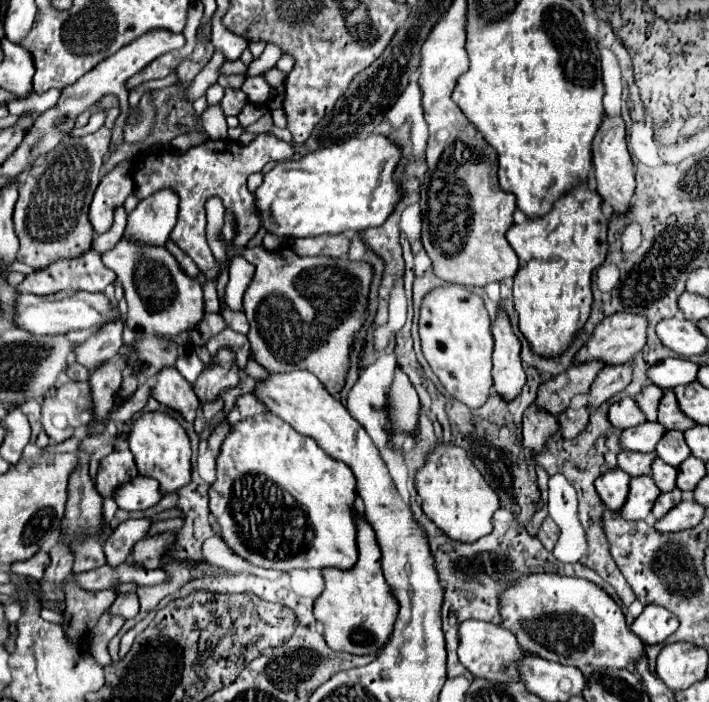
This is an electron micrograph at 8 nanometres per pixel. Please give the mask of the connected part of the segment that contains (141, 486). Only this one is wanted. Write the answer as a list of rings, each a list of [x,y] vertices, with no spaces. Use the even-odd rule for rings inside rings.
[[[138,476],[136,480],[124,484],[116,492],[114,500],[124,510],[148,510],[148,508],[156,506],[162,498],[164,498],[164,494],[160,492],[156,480],[152,480],[148,476]]]

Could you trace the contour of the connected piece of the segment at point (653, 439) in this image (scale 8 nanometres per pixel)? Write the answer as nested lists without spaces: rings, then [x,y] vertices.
[[[644,422],[636,428],[626,428],[620,432],[620,448],[632,452],[654,452],[660,436],[664,436],[664,426],[658,422]]]

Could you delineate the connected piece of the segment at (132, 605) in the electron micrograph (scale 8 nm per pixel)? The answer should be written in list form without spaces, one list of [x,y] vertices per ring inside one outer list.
[[[126,594],[126,596],[118,596],[114,600],[114,604],[108,610],[112,616],[122,616],[124,620],[134,618],[138,614],[138,598],[136,594]]]

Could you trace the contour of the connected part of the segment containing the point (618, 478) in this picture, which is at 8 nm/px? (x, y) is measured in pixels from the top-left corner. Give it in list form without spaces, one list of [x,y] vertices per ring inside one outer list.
[[[618,468],[608,470],[606,474],[596,478],[594,486],[598,496],[610,510],[620,510],[624,506],[628,496],[628,476],[624,472],[620,472]]]

